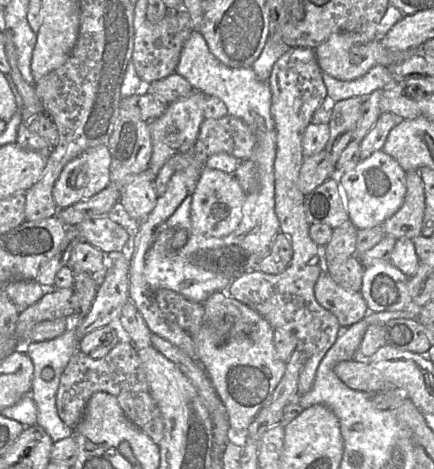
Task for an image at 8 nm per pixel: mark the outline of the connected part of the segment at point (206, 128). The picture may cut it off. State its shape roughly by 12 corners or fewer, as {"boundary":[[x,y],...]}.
{"boundary":[[227,114],[203,120],[193,150],[204,165],[222,152],[250,159],[254,131]]}

